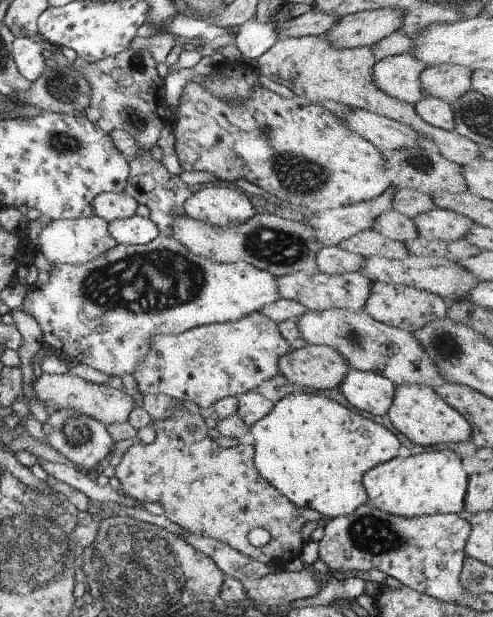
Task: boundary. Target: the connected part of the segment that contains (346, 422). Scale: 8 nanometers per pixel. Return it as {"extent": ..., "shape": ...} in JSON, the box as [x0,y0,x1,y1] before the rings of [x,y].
{"extent":[250,393,400,518],"shape":[[[289,393],[282,397],[267,415],[264,415],[250,427],[250,430],[252,436],[254,436],[255,467],[259,470],[260,476],[265,478],[270,485],[276,487],[276,490],[279,490],[286,498],[289,498],[294,505],[317,510],[322,516],[330,516],[331,518],[353,514],[360,505],[366,504],[367,494],[362,484],[364,473],[367,473],[368,470],[373,469],[376,465],[384,464],[398,456],[398,450],[400,450],[400,440],[398,440],[396,434],[393,434],[387,427],[370,420],[370,418],[364,418],[364,416],[358,414],[358,412],[354,412],[354,410],[350,410],[350,408],[346,408],[346,406],[339,404],[337,401],[328,399],[324,395],[312,393]]]}

